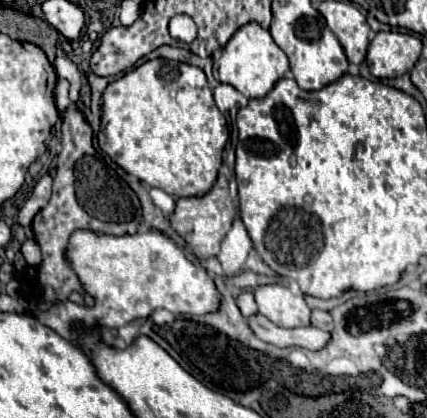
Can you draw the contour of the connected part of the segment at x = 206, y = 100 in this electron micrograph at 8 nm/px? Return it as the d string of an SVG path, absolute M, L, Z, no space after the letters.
M166 59L144 61L112 81L104 89L102 101L98 145L124 171L178 197L204 195L214 185L228 127L200 67Z

